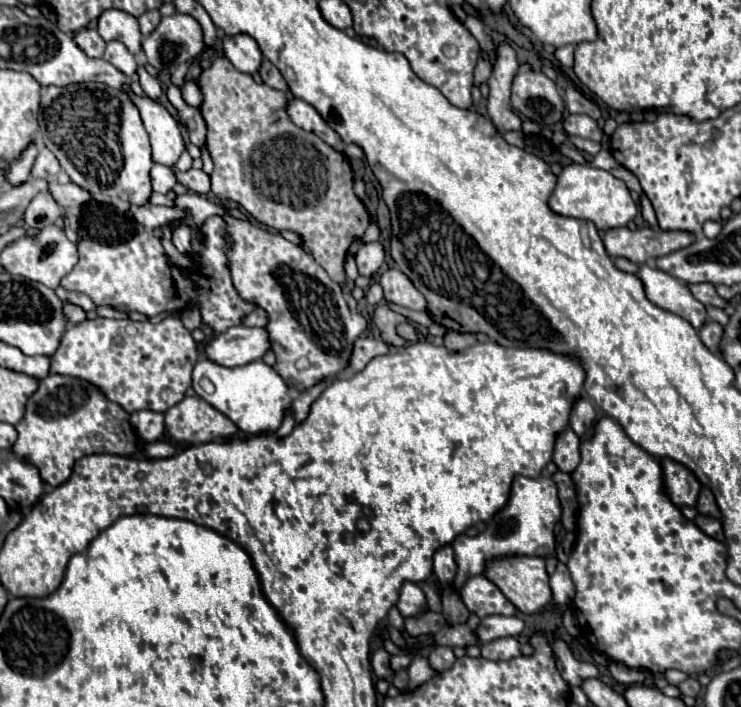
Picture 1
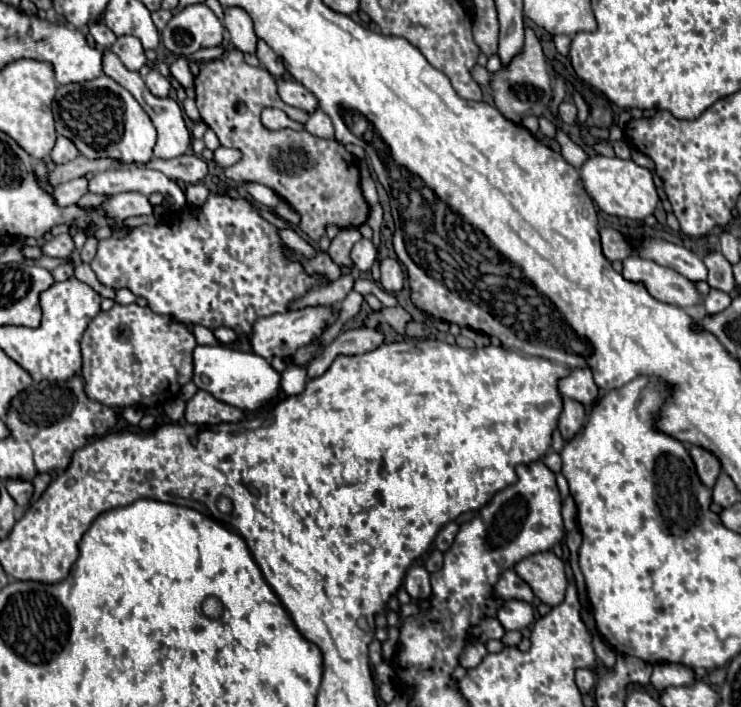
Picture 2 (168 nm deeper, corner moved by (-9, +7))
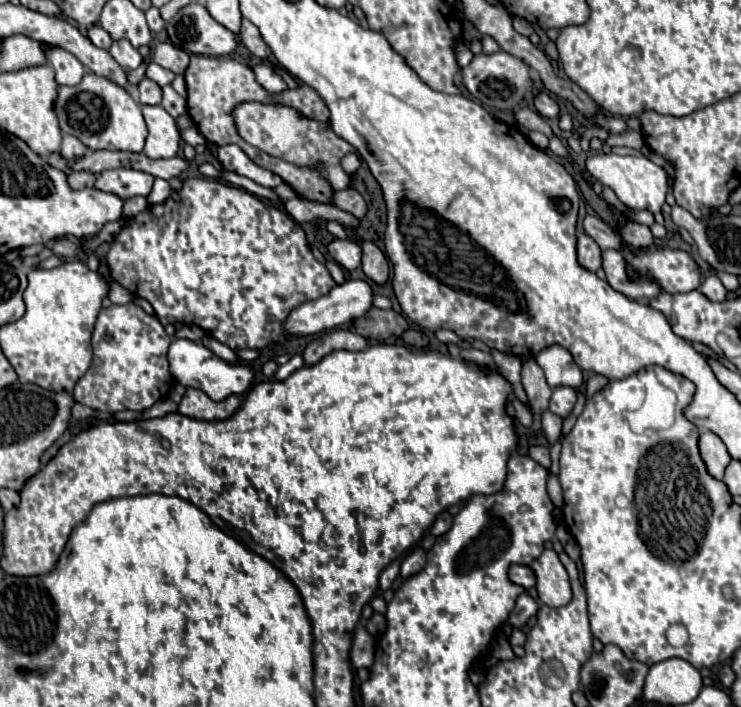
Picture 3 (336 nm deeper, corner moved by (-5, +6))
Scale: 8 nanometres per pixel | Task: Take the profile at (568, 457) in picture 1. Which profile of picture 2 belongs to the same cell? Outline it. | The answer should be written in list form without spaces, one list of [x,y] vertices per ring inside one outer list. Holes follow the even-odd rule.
[[[564,398],[564,410],[560,414],[560,422],[558,422],[558,430],[562,434],[562,438],[568,442],[570,438],[574,438],[578,434],[578,430],[582,430],[586,420],[586,408],[570,398]]]

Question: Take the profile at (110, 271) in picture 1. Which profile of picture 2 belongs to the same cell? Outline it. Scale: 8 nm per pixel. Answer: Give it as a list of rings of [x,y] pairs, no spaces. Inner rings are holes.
[[[212,194],[200,210],[184,208],[178,222],[160,226],[144,224],[132,228],[124,238],[100,240],[90,268],[100,284],[112,290],[128,288],[134,296],[144,298],[156,314],[174,316],[184,324],[202,324],[210,330],[226,326],[236,334],[250,334],[258,318],[286,312],[288,302],[304,296],[314,282],[324,282],[320,276],[308,276],[298,262],[282,254],[282,240],[276,234],[276,226],[266,222],[250,202],[232,200],[222,194]]]

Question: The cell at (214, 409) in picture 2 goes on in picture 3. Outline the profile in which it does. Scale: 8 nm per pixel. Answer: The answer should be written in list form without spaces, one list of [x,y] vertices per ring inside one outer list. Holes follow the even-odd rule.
[[[188,387],[178,405],[178,411],[186,417],[212,421],[212,419],[228,419],[238,407],[240,407],[238,395],[230,395],[222,403],[218,403],[218,401],[212,401],[206,393]]]

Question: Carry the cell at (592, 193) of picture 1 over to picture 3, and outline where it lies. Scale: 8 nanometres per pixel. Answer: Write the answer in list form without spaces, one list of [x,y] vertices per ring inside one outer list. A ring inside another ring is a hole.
[[[594,155],[586,161],[586,171],[596,177],[602,185],[610,187],[624,205],[632,209],[648,209],[652,213],[658,213],[666,201],[668,193],[668,173],[664,167],[652,163],[648,157],[634,157],[634,155]]]

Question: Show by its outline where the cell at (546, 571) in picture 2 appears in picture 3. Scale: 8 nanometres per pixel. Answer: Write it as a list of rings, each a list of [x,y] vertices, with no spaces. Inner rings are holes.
[[[546,549],[538,559],[530,563],[536,573],[536,589],[542,603],[548,607],[564,607],[572,599],[572,587],[568,571],[560,563],[554,549]]]

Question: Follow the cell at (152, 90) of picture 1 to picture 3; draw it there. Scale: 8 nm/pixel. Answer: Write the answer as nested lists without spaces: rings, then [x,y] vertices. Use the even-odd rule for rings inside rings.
[[[142,79],[138,85],[138,101],[142,105],[160,105],[162,89],[152,79]]]

